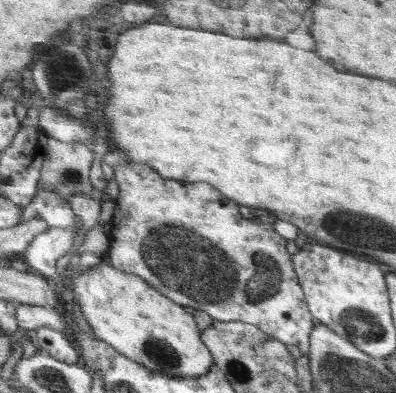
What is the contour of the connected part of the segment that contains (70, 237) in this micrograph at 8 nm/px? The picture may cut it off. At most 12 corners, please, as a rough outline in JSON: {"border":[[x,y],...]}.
{"border":[[82,221],[74,227],[51,227],[38,235],[20,256],[31,272],[52,278],[65,290],[56,269],[60,258],[74,248]]}

